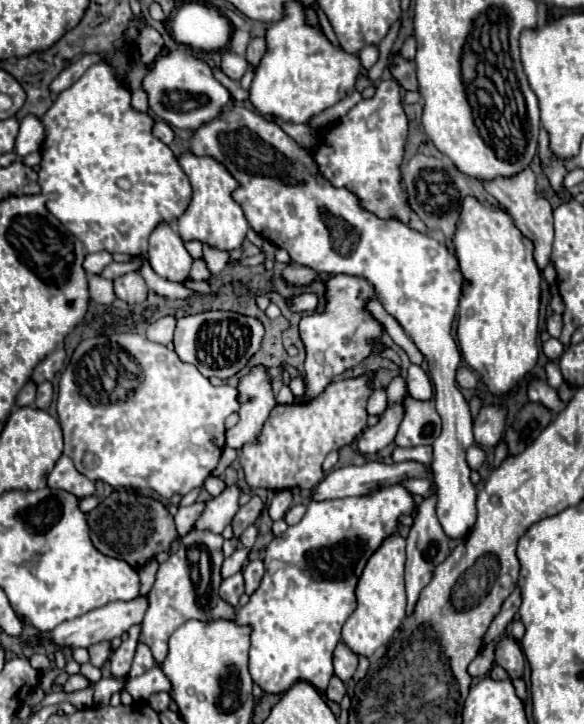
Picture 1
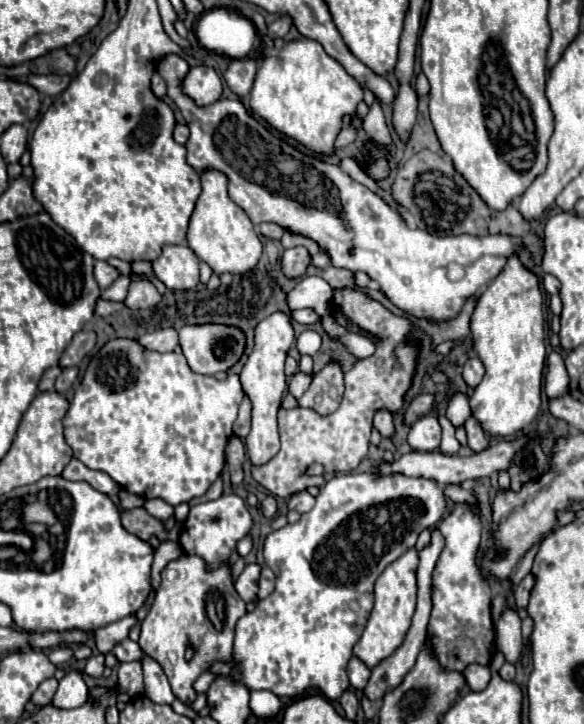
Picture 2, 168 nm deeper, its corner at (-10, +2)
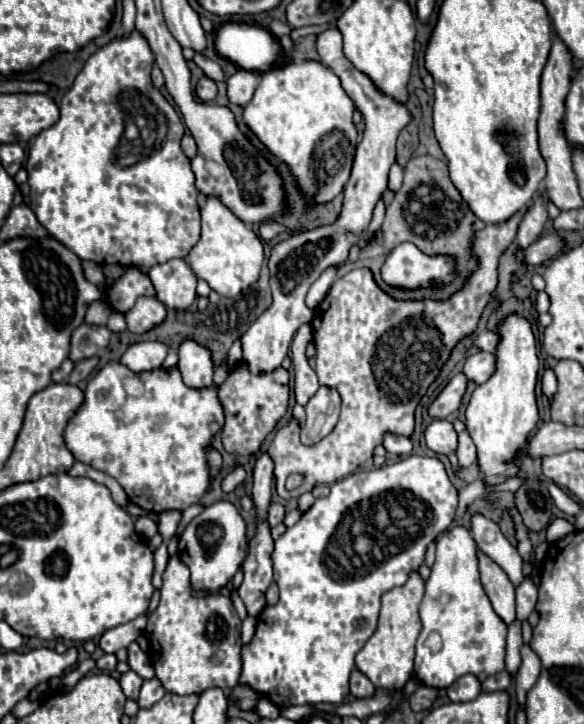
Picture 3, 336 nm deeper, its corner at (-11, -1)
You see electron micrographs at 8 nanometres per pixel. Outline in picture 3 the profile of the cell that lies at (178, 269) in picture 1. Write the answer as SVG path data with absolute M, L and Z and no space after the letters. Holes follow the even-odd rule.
M171 259L167 263L149 267L147 275L157 291L157 299L165 307L183 309L191 307L197 299L197 277L185 259Z

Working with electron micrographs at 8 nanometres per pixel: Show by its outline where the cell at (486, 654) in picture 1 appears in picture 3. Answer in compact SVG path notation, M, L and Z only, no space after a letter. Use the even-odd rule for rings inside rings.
M463 675L459 677L451 687L447 687L447 697L457 703L457 701L473 701L481 693L481 681L475 675Z

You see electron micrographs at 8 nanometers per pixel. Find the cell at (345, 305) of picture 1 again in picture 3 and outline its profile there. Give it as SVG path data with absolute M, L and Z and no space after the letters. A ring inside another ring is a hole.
M321 385L319 391L305 405L307 419L301 429L301 441L305 445L313 445L333 431L339 419L339 405L341 405L341 397L337 389Z

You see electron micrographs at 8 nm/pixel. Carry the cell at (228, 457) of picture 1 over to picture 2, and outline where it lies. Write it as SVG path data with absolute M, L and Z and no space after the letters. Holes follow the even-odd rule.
M220 475L216 482L208 489L208 491L201 496L200 498L194 498L189 502L189 505L192 507L198 503L202 503L208 500L214 500L219 498L223 494L223 479Z

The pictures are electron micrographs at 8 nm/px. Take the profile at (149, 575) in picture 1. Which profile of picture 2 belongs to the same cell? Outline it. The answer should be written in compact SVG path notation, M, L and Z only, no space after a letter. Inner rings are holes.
M122 662L118 668L118 684L120 690L124 690L132 700L134 696L144 696L140 662Z

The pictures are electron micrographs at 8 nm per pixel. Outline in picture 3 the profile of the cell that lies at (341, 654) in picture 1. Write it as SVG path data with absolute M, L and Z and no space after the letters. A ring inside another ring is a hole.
M353 669L349 683L351 683L351 695L355 695L359 699L361 697L371 697L375 693L375 685L359 669Z

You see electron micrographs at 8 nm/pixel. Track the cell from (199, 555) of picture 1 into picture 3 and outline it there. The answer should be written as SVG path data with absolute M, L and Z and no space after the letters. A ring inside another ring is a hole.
M177 555L169 557L167 569L163 573L163 587L161 587L161 601L157 609L149 615L145 637L149 641L149 657L155 667L157 679L163 683L163 687L169 693L175 695L201 695L203 691L211 687L219 689L233 689L239 679L241 671L241 619L237 611L233 609L233 603L229 597L213 593L209 597L195 597L189 581L189 567L181 563Z

